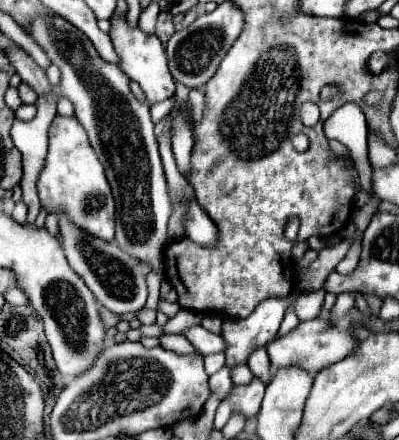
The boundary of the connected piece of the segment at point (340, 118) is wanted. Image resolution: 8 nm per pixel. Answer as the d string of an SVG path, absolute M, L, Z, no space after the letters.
M351 102L343 104L325 120L323 128L325 128L325 136L329 140L337 140L349 150L349 154L359 170L361 188L372 193L373 170L367 160L367 124L365 124L365 116L363 116L361 108Z

